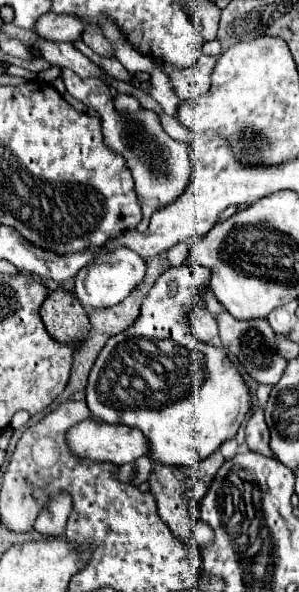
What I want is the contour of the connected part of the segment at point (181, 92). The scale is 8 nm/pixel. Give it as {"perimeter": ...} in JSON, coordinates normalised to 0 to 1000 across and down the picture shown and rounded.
{"perimeter":[[[676,93],[629,117],[582,117],[575,110],[522,103],[535,120],[555,123],[555,130],[569,133],[569,147],[602,171],[669,164],[702,147],[702,123],[716,106],[722,106],[722,96],[689,96],[689,93]]]}

